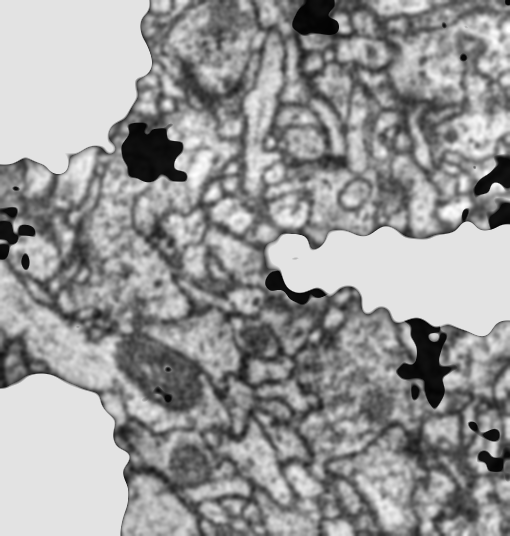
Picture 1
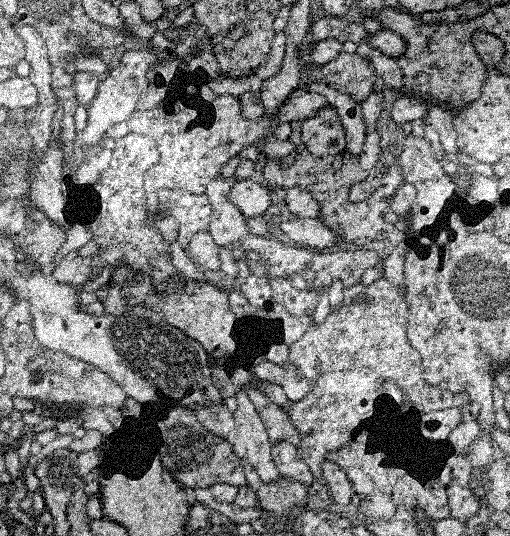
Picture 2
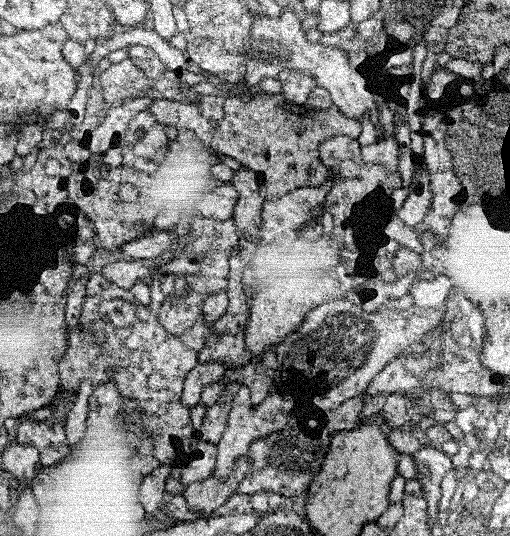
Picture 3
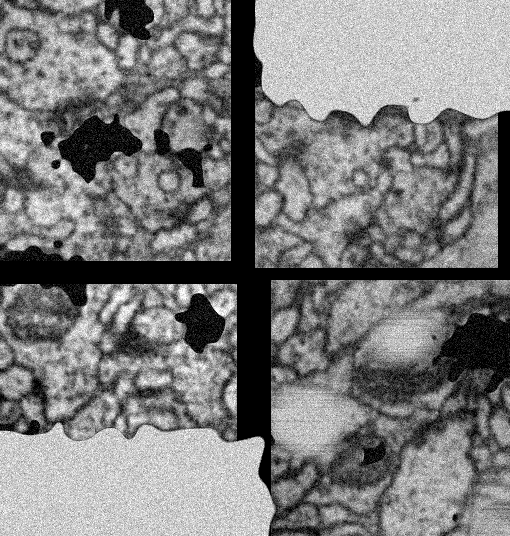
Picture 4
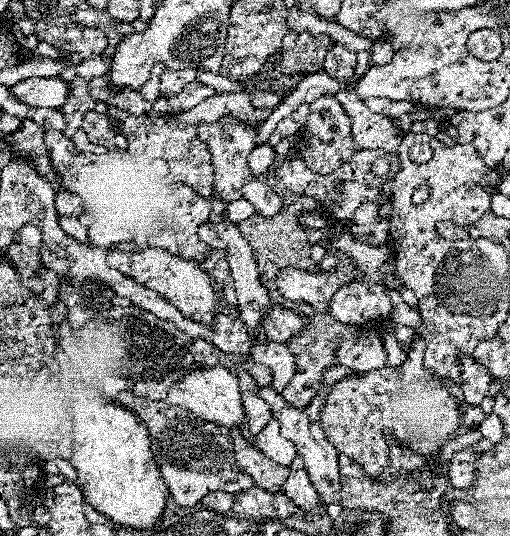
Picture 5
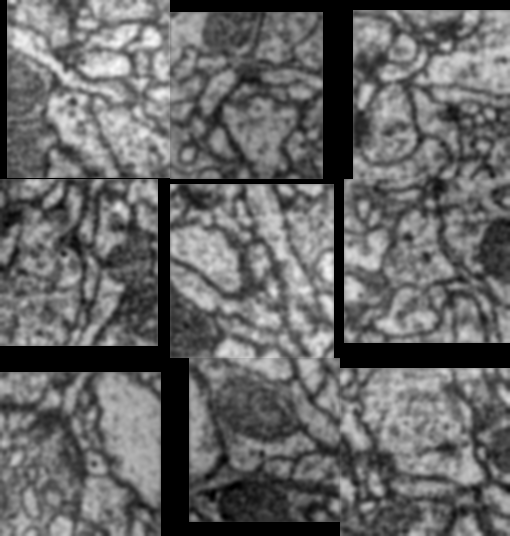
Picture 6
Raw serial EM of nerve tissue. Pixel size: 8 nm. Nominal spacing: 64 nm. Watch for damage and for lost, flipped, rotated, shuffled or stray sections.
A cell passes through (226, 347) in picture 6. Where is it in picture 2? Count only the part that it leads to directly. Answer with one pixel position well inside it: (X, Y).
(244, 430)

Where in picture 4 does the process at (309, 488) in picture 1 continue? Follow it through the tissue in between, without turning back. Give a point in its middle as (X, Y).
(276, 462)

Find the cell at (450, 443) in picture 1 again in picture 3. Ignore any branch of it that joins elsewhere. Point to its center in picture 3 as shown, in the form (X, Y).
(49, 436)

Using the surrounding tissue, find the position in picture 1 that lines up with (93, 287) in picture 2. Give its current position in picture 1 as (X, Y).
(88, 311)

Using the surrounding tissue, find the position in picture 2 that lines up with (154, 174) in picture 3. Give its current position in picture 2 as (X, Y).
(317, 164)

